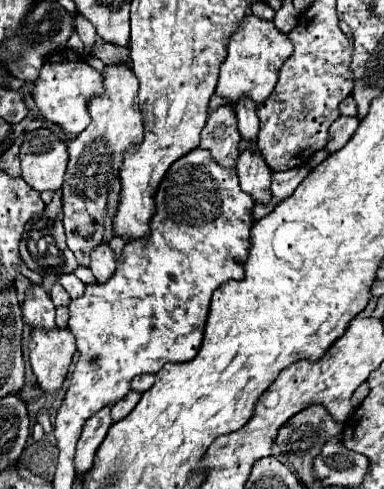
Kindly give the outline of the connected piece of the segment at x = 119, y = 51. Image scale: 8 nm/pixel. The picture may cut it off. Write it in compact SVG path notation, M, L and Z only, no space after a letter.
M100 37L96 39L96 45L94 45L94 57L98 57L100 61L104 61L106 65L114 65L114 63L120 63L120 65L126 65L130 59L130 51L128 47L116 47L116 45L110 45L106 41L102 41Z

